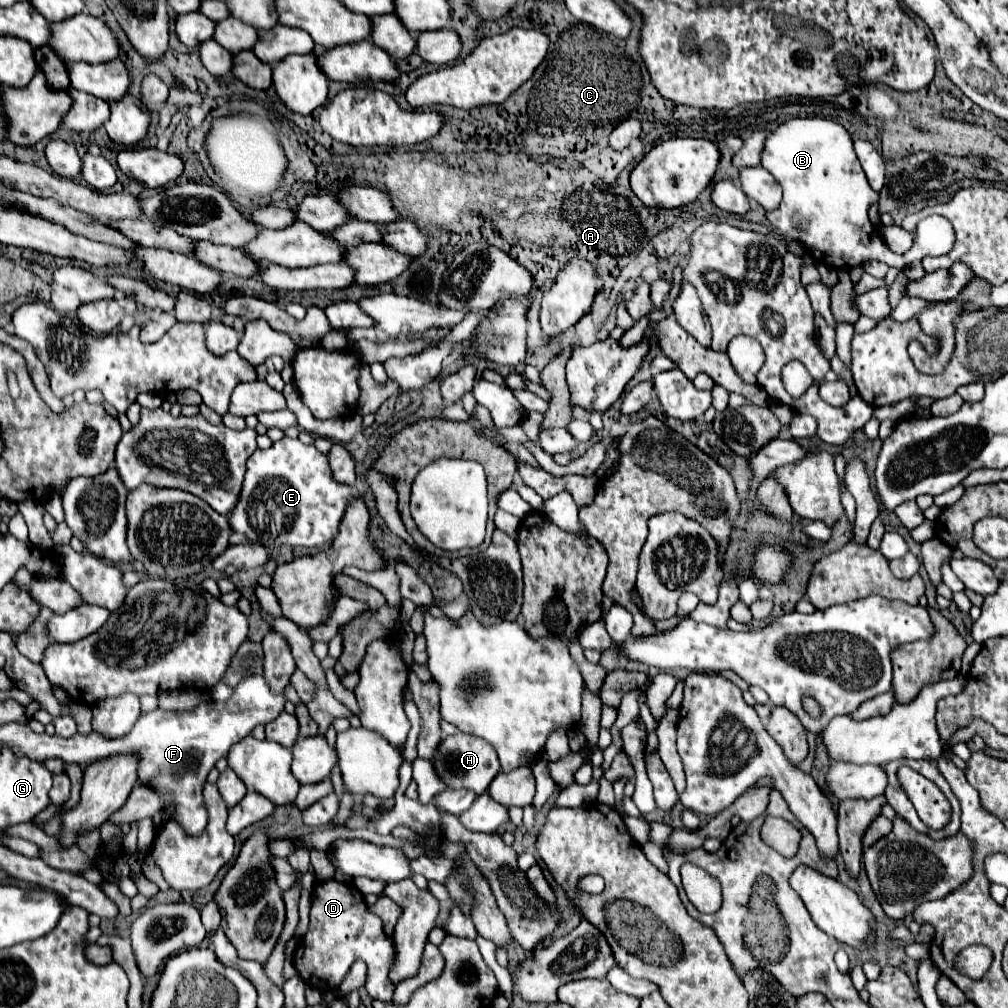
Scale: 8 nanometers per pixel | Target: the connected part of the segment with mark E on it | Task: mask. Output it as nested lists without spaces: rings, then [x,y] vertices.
[[[283,437],[269,449],[257,449],[247,463],[243,493],[237,507],[231,511],[231,529],[261,545],[275,545],[275,521],[281,521],[281,543],[301,547],[329,545],[337,533],[343,513],[353,499],[363,493],[353,485],[341,485],[333,479],[327,455],[315,445],[303,445],[299,439]]]

